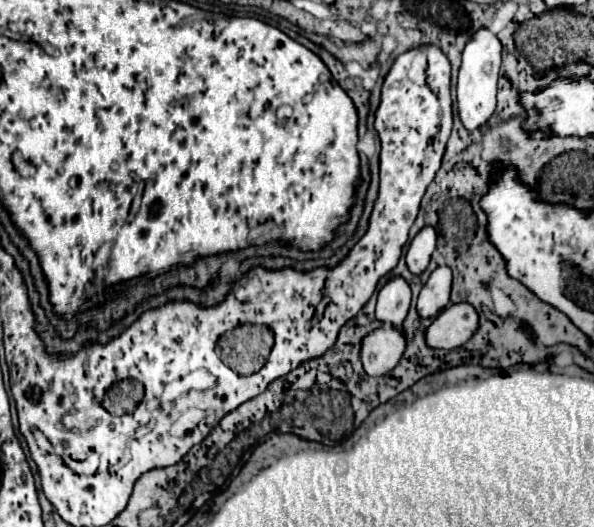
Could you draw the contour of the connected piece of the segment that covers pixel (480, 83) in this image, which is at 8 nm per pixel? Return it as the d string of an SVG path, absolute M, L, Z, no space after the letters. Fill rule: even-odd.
M477 30L473 38L465 44L463 62L459 68L459 82L457 82L457 110L461 122L467 130L475 130L483 126L493 110L495 110L495 94L497 94L497 78L501 66L501 42L489 30Z

